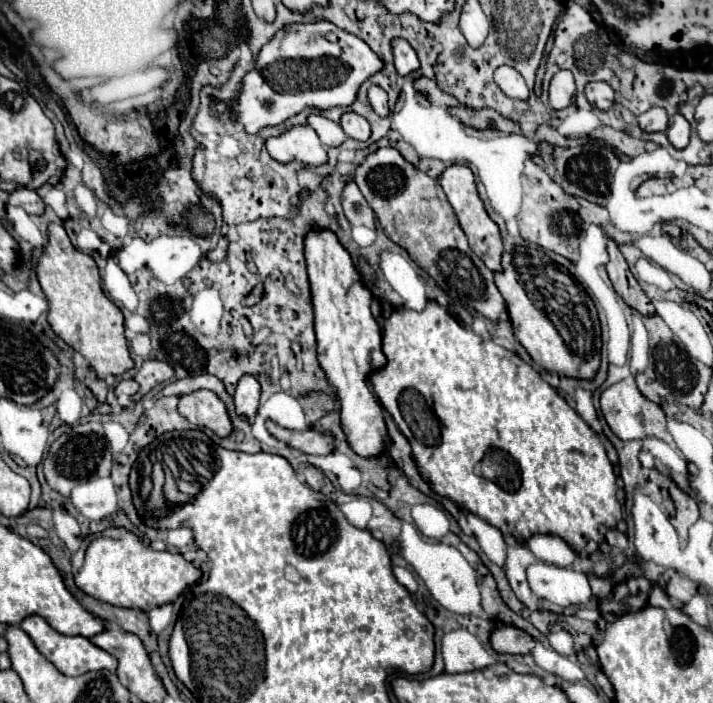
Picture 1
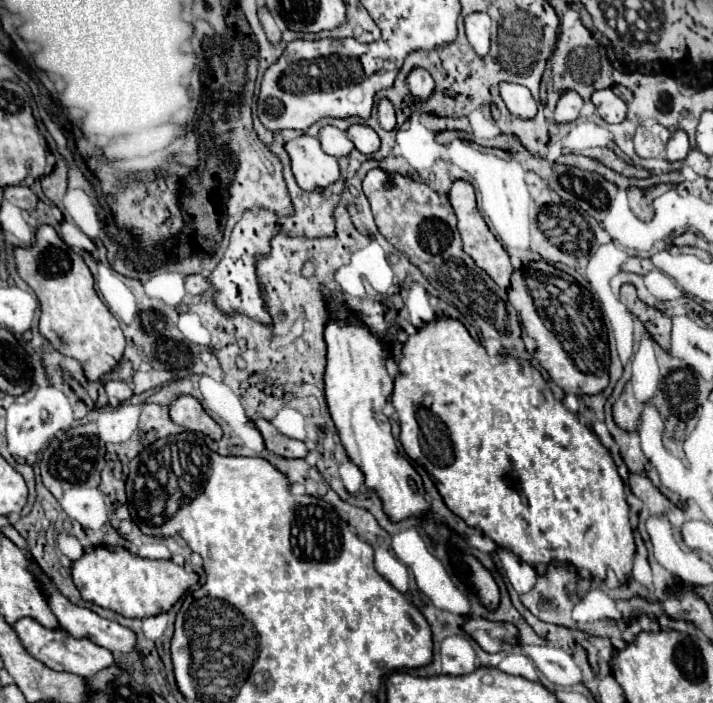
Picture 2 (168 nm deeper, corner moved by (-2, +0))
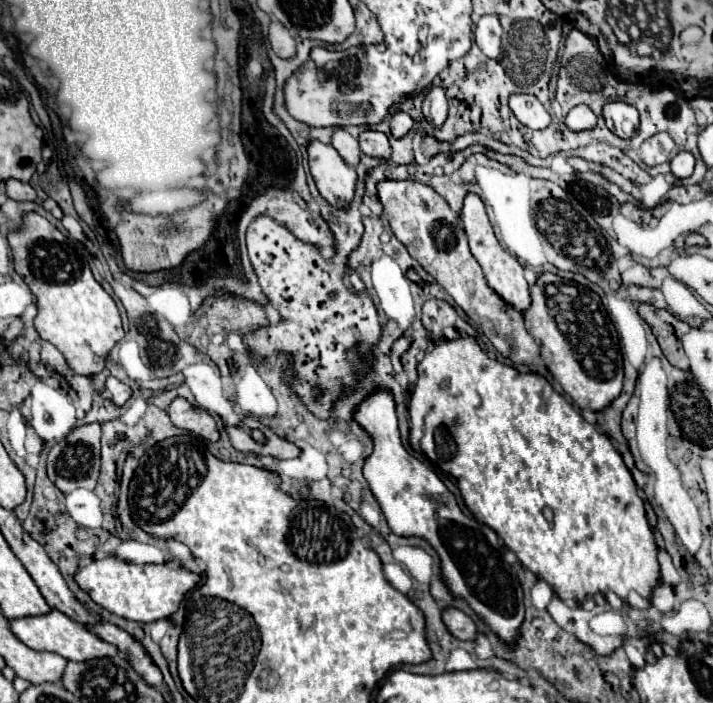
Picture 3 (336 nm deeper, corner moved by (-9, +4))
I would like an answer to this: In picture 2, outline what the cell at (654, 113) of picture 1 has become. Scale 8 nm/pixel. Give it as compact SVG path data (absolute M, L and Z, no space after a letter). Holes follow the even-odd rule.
M644 124L636 130L634 150L640 158L658 158L664 154L670 132L660 124Z

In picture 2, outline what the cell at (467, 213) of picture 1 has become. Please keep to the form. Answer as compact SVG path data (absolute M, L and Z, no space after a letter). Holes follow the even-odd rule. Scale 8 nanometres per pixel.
M456 180L452 184L452 190L450 190L450 204L454 208L454 214L458 218L458 232L462 236L462 248L464 252L476 262L478 268L482 268L502 290L508 290L510 288L510 276L514 272L512 264L510 264L510 258L508 254L504 252L502 244L492 236L492 232L488 232L488 226L484 224L482 216L478 214L478 208L476 208L476 198L474 198L474 188L472 184L464 182L464 180Z

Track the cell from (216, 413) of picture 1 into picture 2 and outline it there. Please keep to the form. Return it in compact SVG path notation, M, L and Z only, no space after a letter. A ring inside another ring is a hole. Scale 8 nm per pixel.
M178 396L170 404L170 418L174 424L190 430L190 432L202 432L210 436L212 440L222 438L222 428L206 414L202 404L192 396Z

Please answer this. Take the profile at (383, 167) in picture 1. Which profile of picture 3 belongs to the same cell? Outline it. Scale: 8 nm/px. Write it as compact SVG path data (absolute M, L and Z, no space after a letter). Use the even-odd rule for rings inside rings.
M381 180L377 196L383 212L391 224L393 234L405 244L411 258L415 258L465 310L471 322L491 340L495 350L513 364L531 364L539 354L539 346L523 326L523 314L511 308L485 280L479 262L473 258L463 232L463 222L431 186L415 180Z

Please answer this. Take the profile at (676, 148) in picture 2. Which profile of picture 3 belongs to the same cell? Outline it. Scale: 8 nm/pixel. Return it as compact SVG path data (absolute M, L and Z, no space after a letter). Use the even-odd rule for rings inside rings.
M679 150L673 158L671 158L671 172L677 178L687 178L693 174L693 166L695 166L695 158L691 152L683 152Z

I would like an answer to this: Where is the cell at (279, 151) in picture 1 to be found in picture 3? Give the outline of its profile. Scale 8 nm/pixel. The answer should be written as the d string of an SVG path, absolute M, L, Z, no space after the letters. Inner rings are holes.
M311 140L307 144L309 170L319 194L333 206L345 208L355 192L357 174L331 144Z

